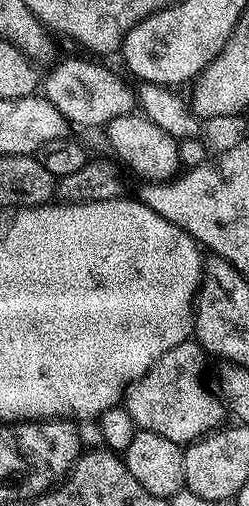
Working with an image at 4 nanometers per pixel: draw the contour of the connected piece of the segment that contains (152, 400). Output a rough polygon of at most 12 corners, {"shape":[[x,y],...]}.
{"shape":[[194,339],[127,388],[134,424],[183,447],[228,414]]}

